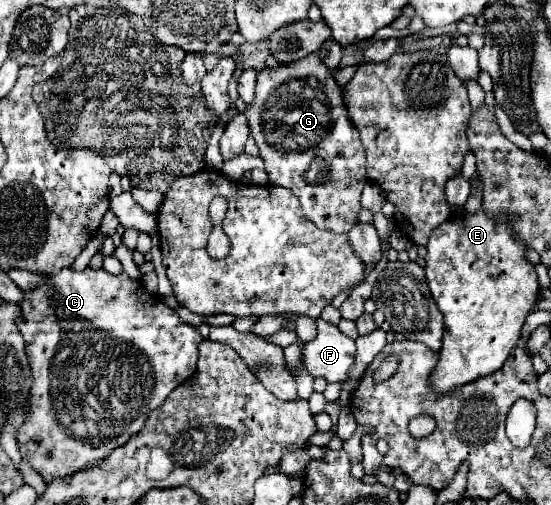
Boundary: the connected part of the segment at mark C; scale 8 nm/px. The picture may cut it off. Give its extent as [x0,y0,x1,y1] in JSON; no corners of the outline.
[16,267,202,483]

